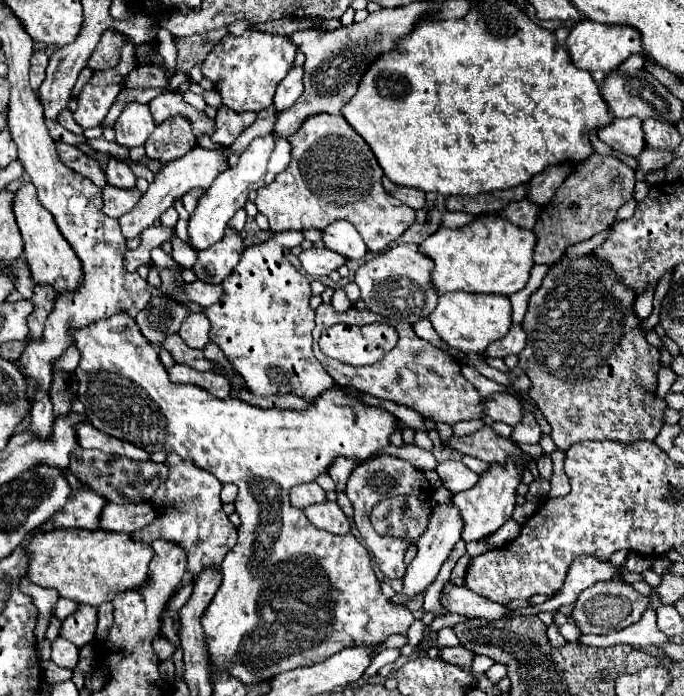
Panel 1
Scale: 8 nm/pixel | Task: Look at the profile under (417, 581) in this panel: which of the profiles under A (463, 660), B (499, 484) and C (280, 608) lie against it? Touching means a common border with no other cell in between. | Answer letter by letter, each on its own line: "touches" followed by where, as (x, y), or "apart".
A: apart
B: touches (459, 517)
C: touches (396, 606)

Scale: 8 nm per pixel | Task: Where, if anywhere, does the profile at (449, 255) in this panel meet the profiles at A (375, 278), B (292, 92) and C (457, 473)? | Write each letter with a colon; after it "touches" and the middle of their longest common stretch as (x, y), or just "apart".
A: touches (431, 270)
B: apart
C: apart

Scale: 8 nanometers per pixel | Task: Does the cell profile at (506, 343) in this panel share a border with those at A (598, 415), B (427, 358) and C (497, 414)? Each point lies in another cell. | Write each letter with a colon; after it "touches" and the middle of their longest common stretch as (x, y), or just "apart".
A: touches (526, 338)
B: apart
C: apart

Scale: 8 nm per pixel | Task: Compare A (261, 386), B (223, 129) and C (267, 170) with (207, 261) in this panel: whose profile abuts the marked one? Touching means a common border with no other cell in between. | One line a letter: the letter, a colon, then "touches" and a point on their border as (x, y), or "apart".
A: touches (236, 266)
B: apart
C: touches (214, 243)

